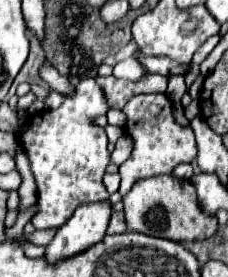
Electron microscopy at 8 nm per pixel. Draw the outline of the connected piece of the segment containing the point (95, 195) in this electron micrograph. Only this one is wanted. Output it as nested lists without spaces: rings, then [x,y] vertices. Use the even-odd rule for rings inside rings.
[[[85,78],[75,88],[73,98],[65,98],[57,110],[33,114],[27,130],[21,132],[19,140],[25,140],[25,154],[29,156],[39,190],[39,212],[31,220],[37,230],[61,228],[81,204],[109,198],[101,180],[109,164],[107,134],[103,128],[93,126],[93,118],[105,114],[107,110],[109,104],[101,86],[95,82],[95,78]]]

